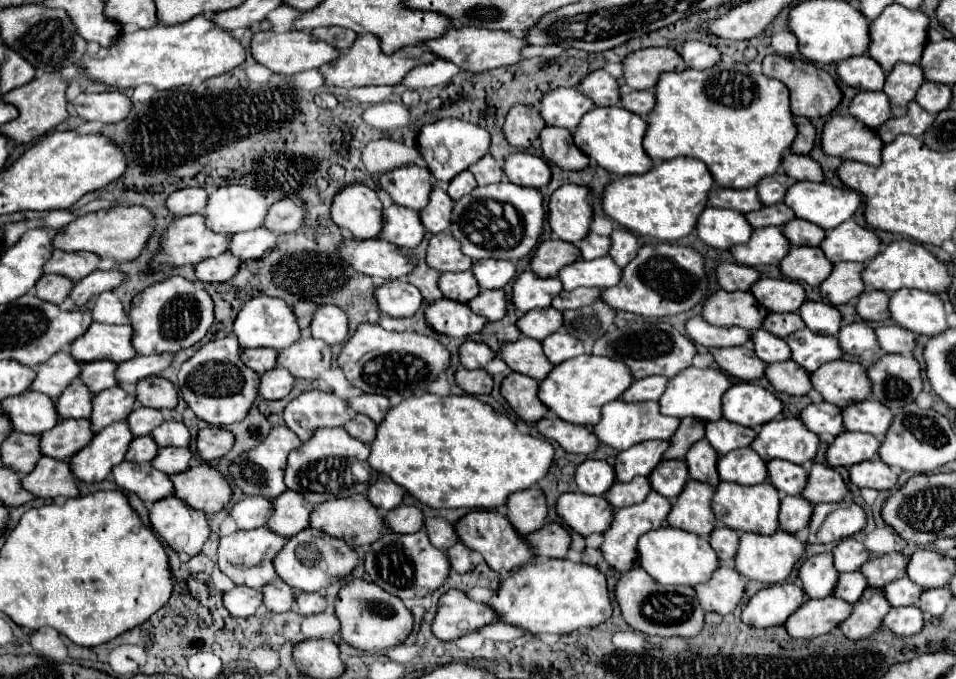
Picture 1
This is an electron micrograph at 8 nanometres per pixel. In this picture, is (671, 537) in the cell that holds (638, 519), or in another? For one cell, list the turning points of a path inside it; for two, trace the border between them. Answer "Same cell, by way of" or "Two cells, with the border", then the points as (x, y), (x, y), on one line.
Two cells, with the border (638, 564), (639, 558), (637, 547), (640, 536), (643, 536), (644, 534), (646, 534), (646, 532), (657, 530), (658, 528), (668, 527), (669, 525)

